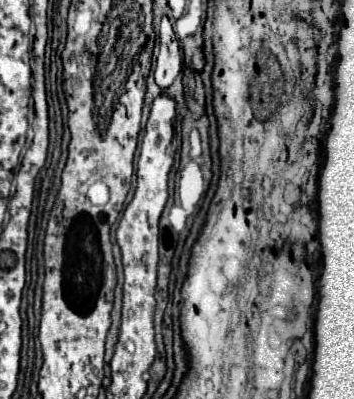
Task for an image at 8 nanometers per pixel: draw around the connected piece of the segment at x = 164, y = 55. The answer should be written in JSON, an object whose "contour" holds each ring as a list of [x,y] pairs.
{"contour":[[[167,16],[161,18],[161,28],[159,28],[159,40],[161,40],[161,50],[157,56],[157,66],[155,66],[155,84],[161,90],[167,90],[171,82],[177,78],[181,72],[181,50],[179,50],[179,40],[171,28],[171,22]]]}

